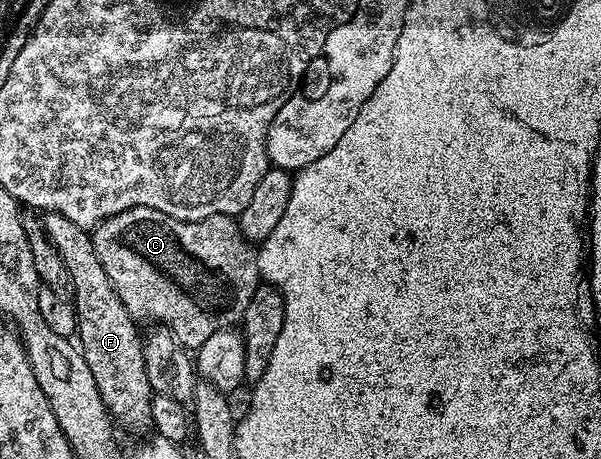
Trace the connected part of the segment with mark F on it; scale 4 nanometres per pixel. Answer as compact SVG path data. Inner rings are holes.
M45 213L43 224L50 243L58 249L73 280L74 293L71 301L77 310L77 333L79 338L81 337L79 348L87 359L87 367L91 367L91 375L95 375L95 387L99 387L99 395L109 408L109 416L120 428L122 425L123 428L134 429L137 433L143 432L145 428L148 430L153 424L151 403L155 394L147 379L147 367L143 359L143 337L140 332L137 334L138 322L134 321L127 307L123 307L111 279L107 279L107 271L103 271L103 263L99 263L99 255L95 253L90 230L71 223L71 219L58 213Z

